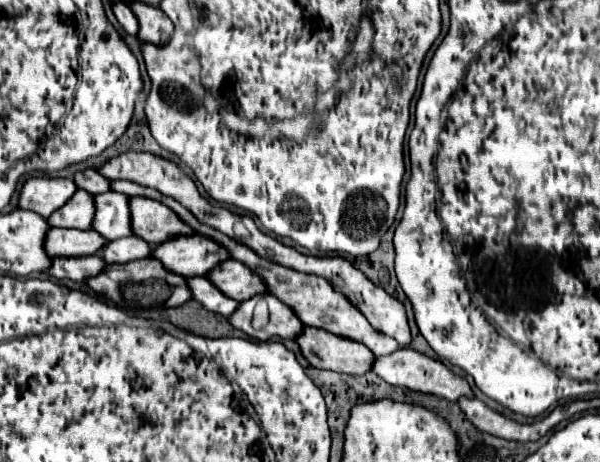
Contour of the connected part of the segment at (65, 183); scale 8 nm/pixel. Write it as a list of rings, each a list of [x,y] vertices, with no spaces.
[[[47,176],[29,178],[21,190],[19,206],[43,214],[43,218],[49,218],[75,192],[77,184],[71,178],[47,178]]]

